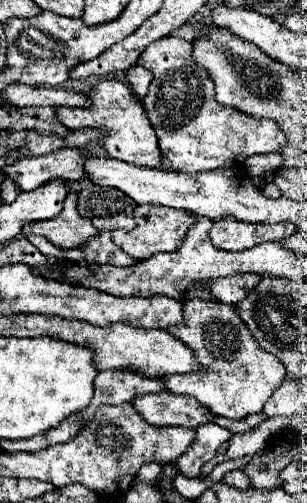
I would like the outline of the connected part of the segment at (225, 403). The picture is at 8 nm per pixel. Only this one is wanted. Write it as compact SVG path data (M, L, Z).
M189 299L183 303L181 325L169 327L167 331L195 353L195 359L203 369L159 379L167 391L177 395L191 395L199 403L207 405L215 415L227 419L243 419L251 413L261 413L267 399L285 379L283 363L257 345L239 313L229 305L213 299Z

